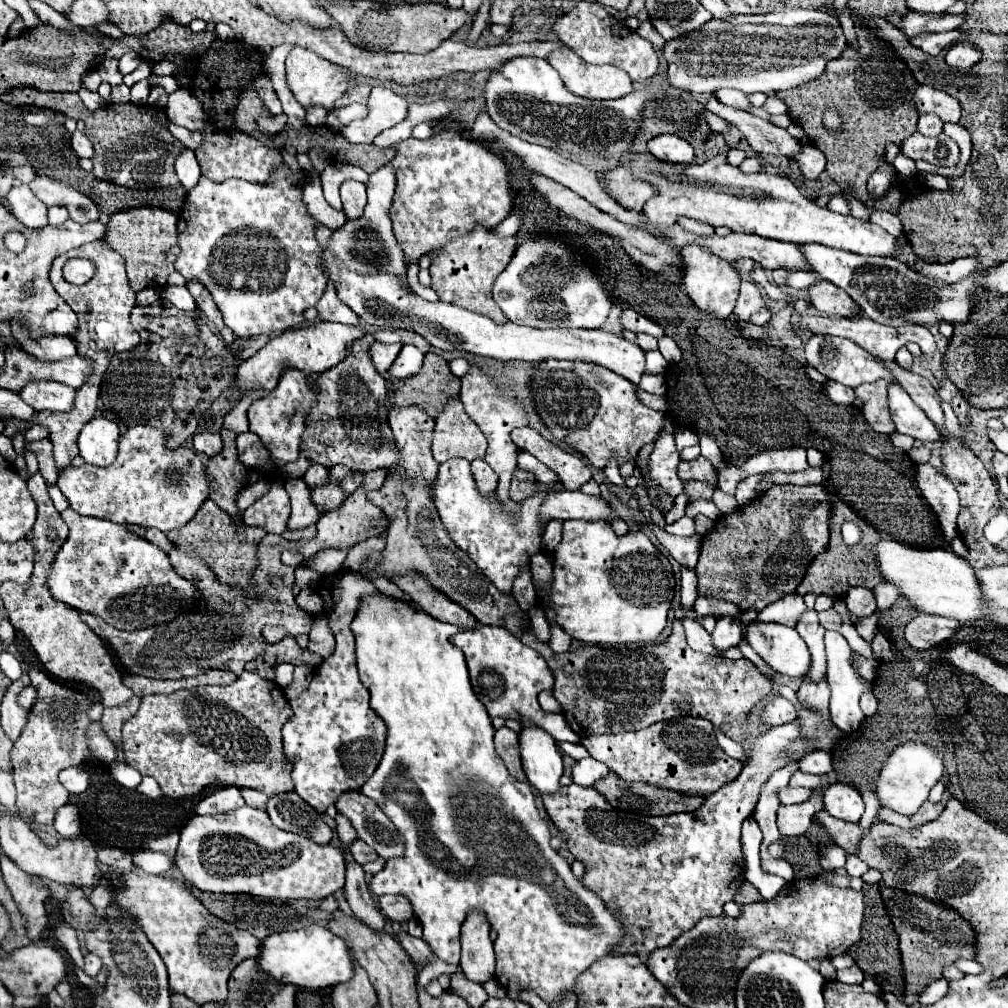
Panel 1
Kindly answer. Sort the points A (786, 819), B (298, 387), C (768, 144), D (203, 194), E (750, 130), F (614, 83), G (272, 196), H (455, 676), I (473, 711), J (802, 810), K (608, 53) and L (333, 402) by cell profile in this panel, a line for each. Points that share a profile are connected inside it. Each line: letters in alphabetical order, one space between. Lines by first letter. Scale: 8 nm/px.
A J
B
C E
D G
F
H I
K
L

